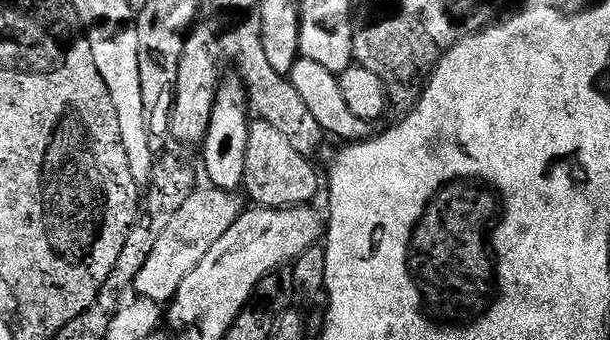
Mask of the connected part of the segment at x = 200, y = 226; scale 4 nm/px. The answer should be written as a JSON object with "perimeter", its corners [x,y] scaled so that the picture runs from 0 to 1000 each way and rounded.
{"perimeter":[[[351,550],[321,553],[318,568],[303,585],[297,621],[290,621],[290,635],[277,653],[277,668],[264,688],[264,703],[251,724],[251,741],[246,744],[244,762],[238,762],[238,785],[225,806],[225,821],[218,841],[220,859],[238,879],[248,879],[262,891],[279,891],[303,809],[336,762],[336,747],[382,656],[389,656],[392,635],[402,624],[400,582],[390,565],[377,556],[354,556]]]}

